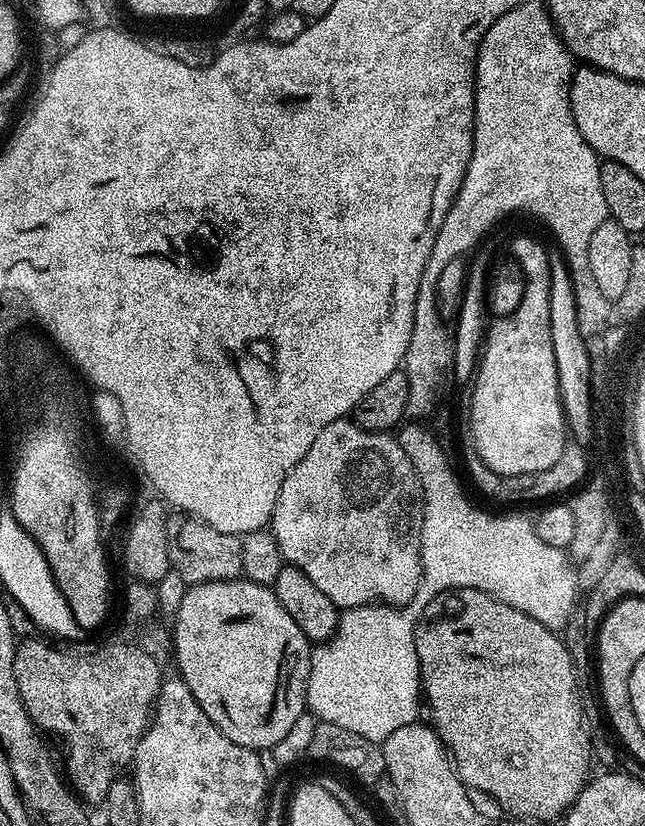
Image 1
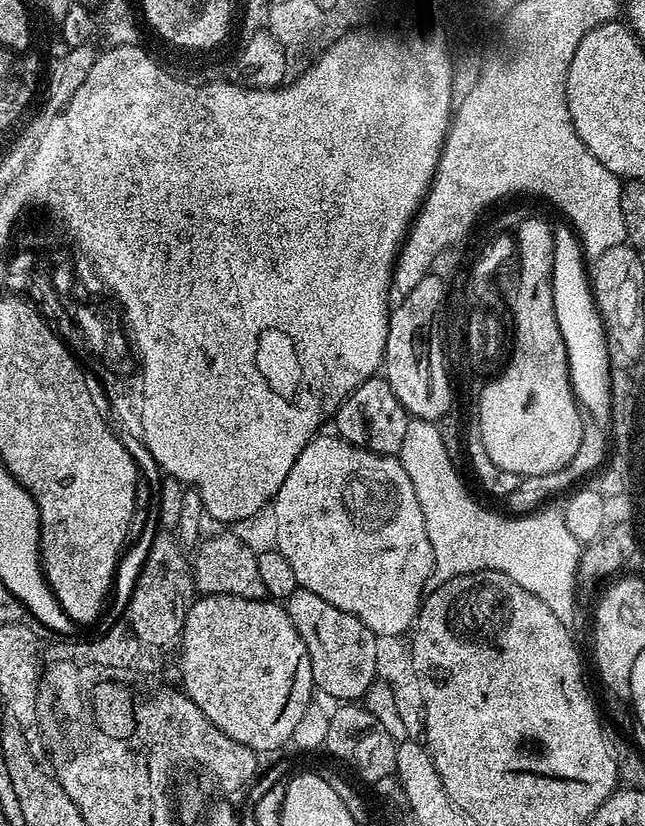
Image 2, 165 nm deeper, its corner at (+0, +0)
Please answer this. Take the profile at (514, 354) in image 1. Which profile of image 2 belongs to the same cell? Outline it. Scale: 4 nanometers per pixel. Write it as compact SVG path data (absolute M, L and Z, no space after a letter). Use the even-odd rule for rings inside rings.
M532 216L529 220L524 220L514 229L516 243L516 253L518 261L520 260L520 273L516 276L516 297L510 300L510 355L503 365L502 371L492 376L488 384L488 393L486 394L486 427L482 429L482 442L486 446L486 454L490 454L490 459L498 462L502 470L510 470L520 477L551 474L554 471L562 470L570 458L578 451L579 442L582 439L583 424L586 421L582 415L582 409L576 403L576 395L572 392L572 383L568 373L568 359L566 358L566 342L562 342L562 330L558 330L558 317L554 315L554 286L552 285L552 275L554 274L554 234L552 233L552 224L549 221L539 220Z

